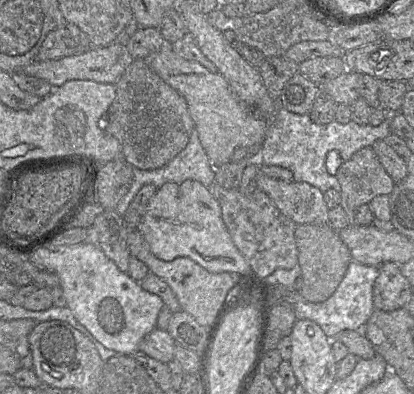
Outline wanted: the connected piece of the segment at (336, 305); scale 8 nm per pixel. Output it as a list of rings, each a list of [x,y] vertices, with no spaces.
[[[352,260],[339,287],[326,301],[311,303],[299,296],[299,300],[292,305],[297,320],[309,319],[316,322],[330,339],[335,339],[344,330],[362,331],[375,310],[373,285],[378,275],[378,266],[364,265]]]

